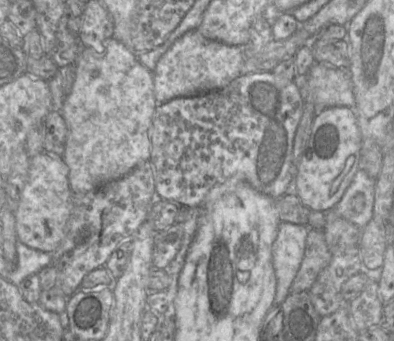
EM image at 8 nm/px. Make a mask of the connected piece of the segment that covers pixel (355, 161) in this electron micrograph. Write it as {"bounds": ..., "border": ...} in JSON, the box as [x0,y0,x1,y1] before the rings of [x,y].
{"bounds":[289,106,363,210],"border":[[[338,106],[323,109],[314,119],[309,140],[296,166],[294,185],[289,192],[296,193],[310,210],[331,210],[341,200],[359,170],[362,145],[363,138],[353,108]]]}

